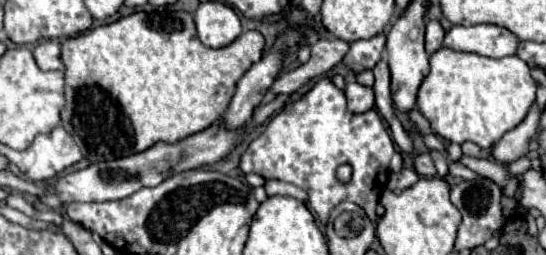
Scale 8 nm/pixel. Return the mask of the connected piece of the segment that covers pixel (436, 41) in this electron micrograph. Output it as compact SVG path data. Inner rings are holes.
M429 20L427 22L427 34L425 34L427 54L433 54L435 50L439 50L443 46L443 38L445 38L445 30L441 28L441 24L437 20Z

